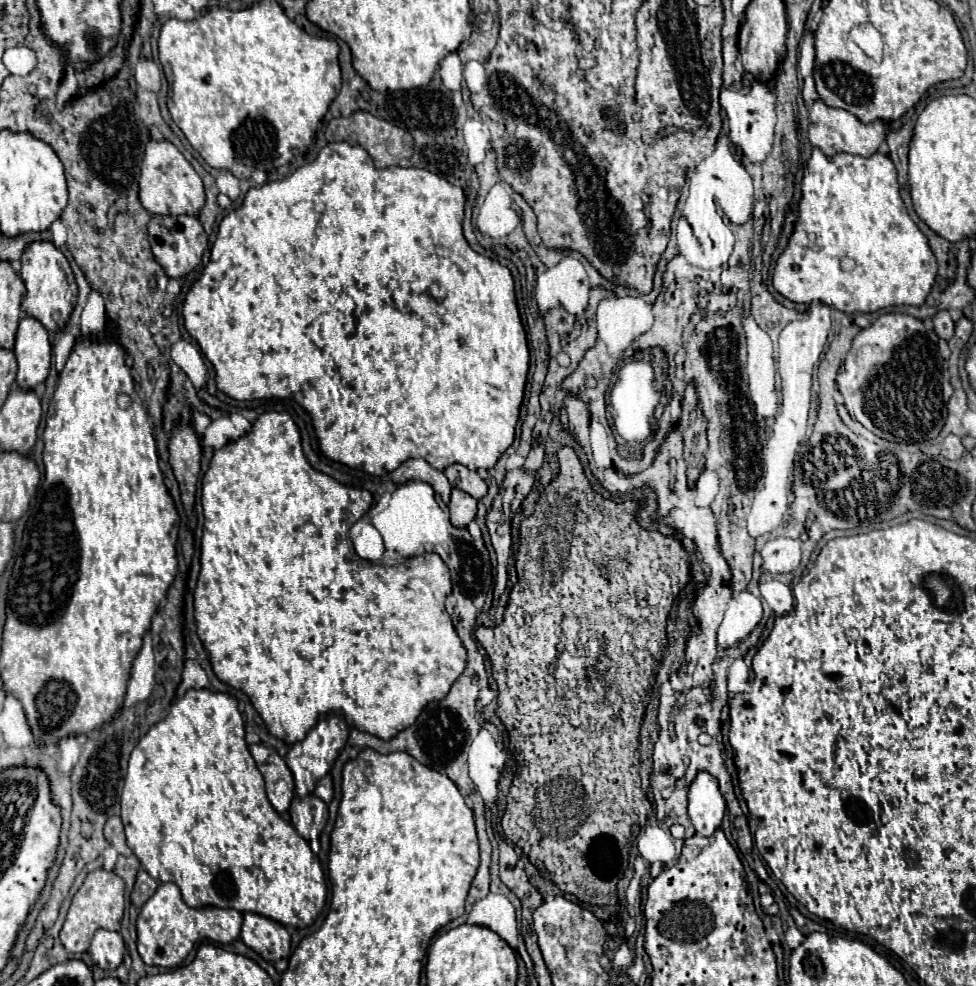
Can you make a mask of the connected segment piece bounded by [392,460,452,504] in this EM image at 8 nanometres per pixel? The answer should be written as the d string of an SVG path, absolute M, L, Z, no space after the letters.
M408 460L408 462L404 462L402 466L398 466L392 472L392 480L396 484L404 484L408 480L424 480L424 482L432 484L432 488L436 488L436 494L442 498L444 504L450 502L452 486L450 486L448 478L440 470L432 468L426 460Z

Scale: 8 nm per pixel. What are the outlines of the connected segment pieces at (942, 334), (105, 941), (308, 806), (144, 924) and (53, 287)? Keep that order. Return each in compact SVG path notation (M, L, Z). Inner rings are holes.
M938 312L932 322L934 322L934 332L938 334L938 338L950 340L954 336L954 322L948 312Z
M100 928L94 934L88 952L90 952L96 966L100 966L102 970L114 970L122 964L124 940L118 932L110 932L110 930Z
M306 796L306 798L294 798L290 804L290 820L296 832L304 840L314 840L320 836L326 820L328 820L328 808L318 796Z
M160 884L154 896L142 906L138 920L138 952L142 960L150 966L176 968L184 962L188 952L198 942L216 942L230 944L240 936L242 914L234 908L190 908L182 902L180 890L176 884Z
M34 240L22 254L20 276L26 284L22 310L30 316L36 316L50 332L62 328L64 322L68 320L68 314L74 308L76 294L78 294L74 274L66 256L48 240Z

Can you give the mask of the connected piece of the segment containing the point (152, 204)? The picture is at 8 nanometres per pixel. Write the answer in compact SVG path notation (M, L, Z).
M150 140L146 144L140 176L140 202L150 214L168 214L168 216L180 216L180 214L198 216L206 202L202 178L196 174L192 164L182 156L182 152L168 140L162 142Z

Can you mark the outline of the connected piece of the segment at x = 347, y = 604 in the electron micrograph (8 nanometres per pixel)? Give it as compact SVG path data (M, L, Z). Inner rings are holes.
M264 412L246 436L214 452L210 468L202 478L204 536L200 544L200 576L194 590L194 620L198 628L198 638L210 654L210 662L216 676L224 684L248 694L252 706L264 720L268 732L290 746L304 740L304 736L318 724L318 718L326 714L336 714L344 718L350 728L368 732L372 736L378 736L380 740L390 740L404 728L412 726L424 710L424 706L428 706L434 700L444 700L456 678L466 668L466 648L452 624L450 614L444 608L446 596L452 592L448 566L434 552L412 556L398 566L384 566L380 562L360 558L352 546L350 528L366 516L370 506L372 494L368 490L344 486L332 480L330 476L316 472L308 464L300 446L300 432L286 412Z

